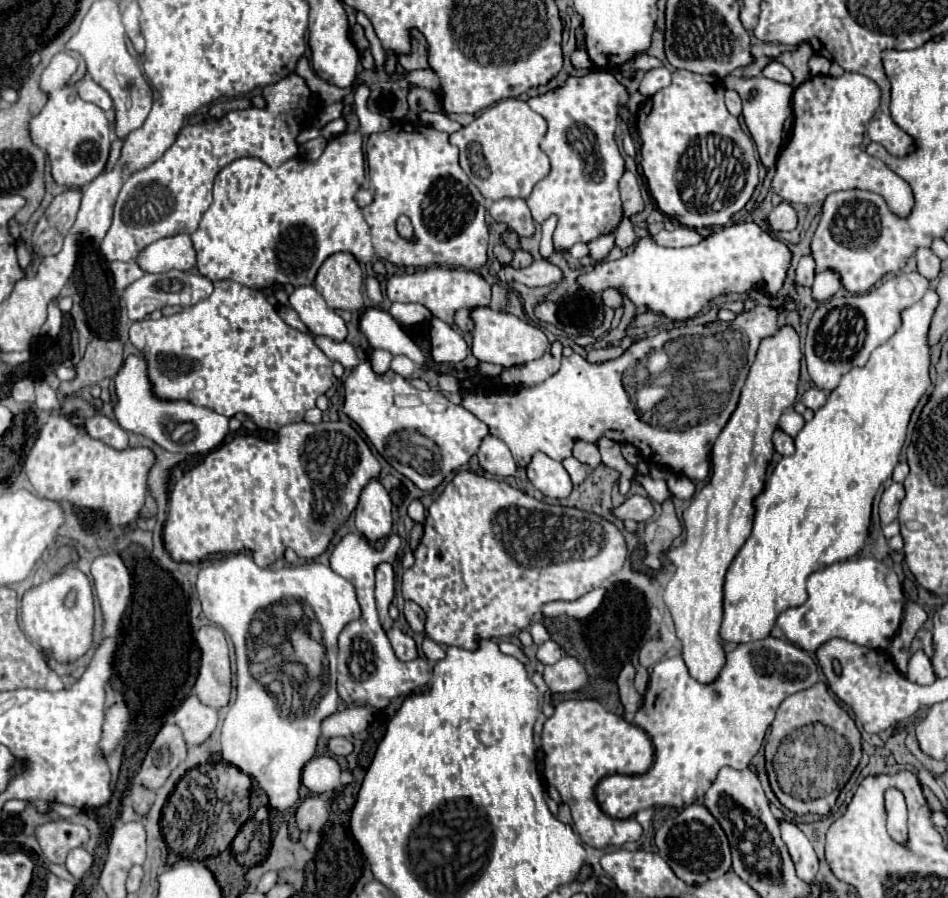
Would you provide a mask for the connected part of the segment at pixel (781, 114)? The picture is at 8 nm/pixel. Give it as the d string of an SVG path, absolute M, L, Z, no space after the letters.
M729 75L725 79L725 87L735 89L741 99L743 99L743 119L745 125L757 145L761 163L765 167L773 165L779 153L779 145L781 145L781 133L783 133L783 123L787 119L787 115L791 113L791 87L785 83L777 83L765 77L753 77L753 79L739 79Z

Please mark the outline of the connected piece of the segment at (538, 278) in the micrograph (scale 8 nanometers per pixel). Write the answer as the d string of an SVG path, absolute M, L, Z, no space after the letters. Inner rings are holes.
M541 259L541 261L533 261L533 265L527 269L503 267L499 271L499 279L501 281L519 281L529 287L543 287L543 285L559 283L563 279L563 271L557 265L549 263L547 259Z

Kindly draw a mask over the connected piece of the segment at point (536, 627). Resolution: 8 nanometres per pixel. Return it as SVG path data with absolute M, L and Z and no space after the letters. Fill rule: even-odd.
M531 623L529 633L531 633L531 637L533 637L535 645L541 645L541 643L545 643L545 641L549 639L549 631L545 629L545 625L543 625L543 623Z

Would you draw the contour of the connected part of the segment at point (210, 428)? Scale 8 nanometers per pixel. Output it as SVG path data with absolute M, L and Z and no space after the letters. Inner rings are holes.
M129 355L119 371L115 373L115 403L113 413L117 417L117 423L131 433L143 435L153 439L157 445L171 453L209 453L211 449L219 447L229 433L229 419L225 415L219 415L207 407L197 407L193 403L171 401L171 399L155 399L155 391L151 391L151 381L147 379L147 361L143 355ZM181 423L181 435L173 435L171 427Z

